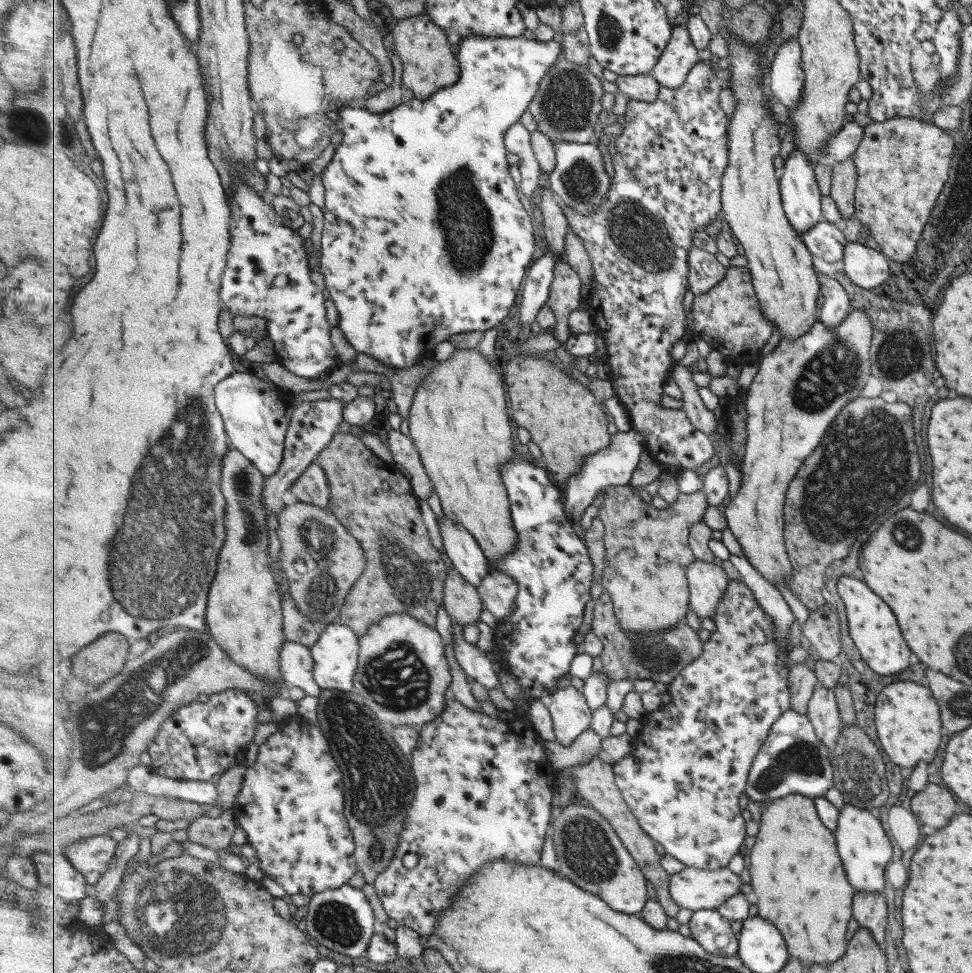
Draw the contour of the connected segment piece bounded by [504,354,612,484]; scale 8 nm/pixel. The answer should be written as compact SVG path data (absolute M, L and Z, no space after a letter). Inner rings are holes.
M517 355L505 366L507 386L510 390L512 417L518 426L531 434L531 440L542 451L542 465L547 468L553 482L565 482L580 471L587 456L608 449L612 441L609 424L598 396L569 374L559 364L537 357Z

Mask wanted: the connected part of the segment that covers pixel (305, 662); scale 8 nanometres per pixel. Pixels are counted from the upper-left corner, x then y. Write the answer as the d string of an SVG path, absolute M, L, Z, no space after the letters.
M287 641L282 646L281 675L289 686L302 689L305 696L321 696L322 689L315 681L315 662L312 650L299 642Z

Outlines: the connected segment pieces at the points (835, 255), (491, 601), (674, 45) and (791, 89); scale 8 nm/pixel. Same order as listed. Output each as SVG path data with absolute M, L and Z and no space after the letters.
M825 220L817 221L801 238L811 251L811 256L816 256L825 268L832 262L842 260L843 247L848 243L841 234L841 225Z
M490 572L478 586L484 608L498 620L514 613L518 592L518 580L501 572Z
M687 24L675 25L674 34L666 52L662 54L653 70L653 76L663 87L682 88L688 74L700 61L699 49L695 46Z
M791 38L779 45L770 68L769 90L788 109L800 105L806 87L802 54L800 41Z

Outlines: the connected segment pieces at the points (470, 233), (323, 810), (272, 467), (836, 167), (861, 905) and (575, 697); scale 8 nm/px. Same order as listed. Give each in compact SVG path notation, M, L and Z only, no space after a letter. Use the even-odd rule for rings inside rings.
M472 34L472 36L461 37L457 56L462 66L462 78L453 86L439 89L428 99L414 96L383 114L371 113L361 104L341 104L334 107L335 119L343 130L343 136L341 143L335 148L333 159L320 175L326 190L326 200L324 208L321 209L325 216L325 226L321 236L319 272L338 310L340 316L338 326L346 340L358 353L372 354L381 362L388 364L390 369L411 369L423 363L422 358L425 355L432 359L432 350L435 346L447 341L448 336L453 334L474 330L484 332L497 328L509 316L519 296L521 285L534 262L533 254L537 250L532 218L525 210L515 180L509 172L510 165L507 162L509 150L505 144L505 135L521 120L521 116L530 110L530 104L538 94L547 73L561 58L564 58L563 45L557 39L543 42L525 37L487 38Z
M298 720L284 728L279 732L272 734L263 744L259 746L256 755L256 761L250 766L244 776L242 790L240 791L237 801L234 803L234 817L236 822L244 829L247 834L247 845L253 847L256 851L256 866L252 872L256 875L264 874L280 884L290 896L295 894L305 894L307 896L315 896L315 894L325 890L335 890L343 885L349 884L349 880L355 876L358 871L358 859L354 855L356 853L356 840L354 832L350 827L350 820L346 815L346 789L343 778L342 766L334 757L334 753L330 747L330 741L323 734L318 723L309 724L307 720Z
M243 369L219 382L215 398L230 443L246 454L267 478L273 476L285 462L286 434L299 404L295 399L289 402L286 392L276 388L271 380L265 382Z
M852 159L831 163L831 186L829 195L838 208L842 223L854 216L854 188L856 171Z
M855 891L853 909L855 920L875 934L875 942L883 942L885 924L887 924L885 899L882 893Z
M573 686L554 692L548 700L548 707L554 721L557 743L572 745L579 735L591 727L594 712L583 692Z

